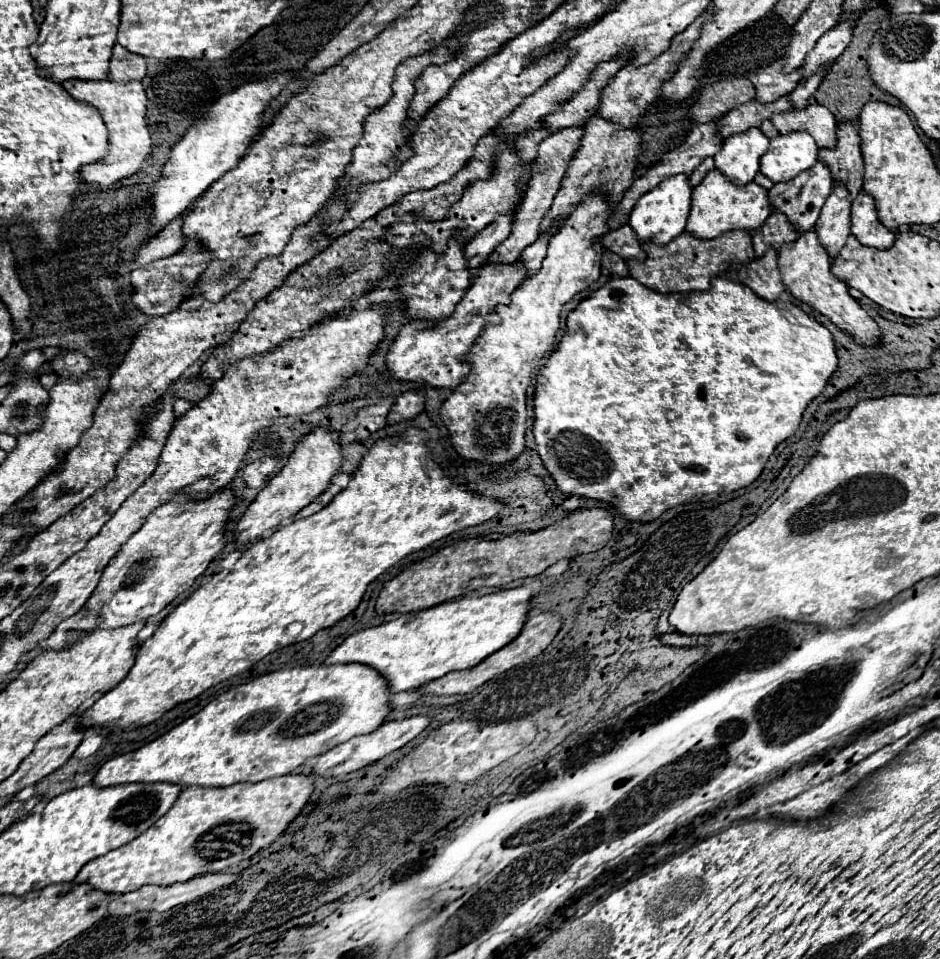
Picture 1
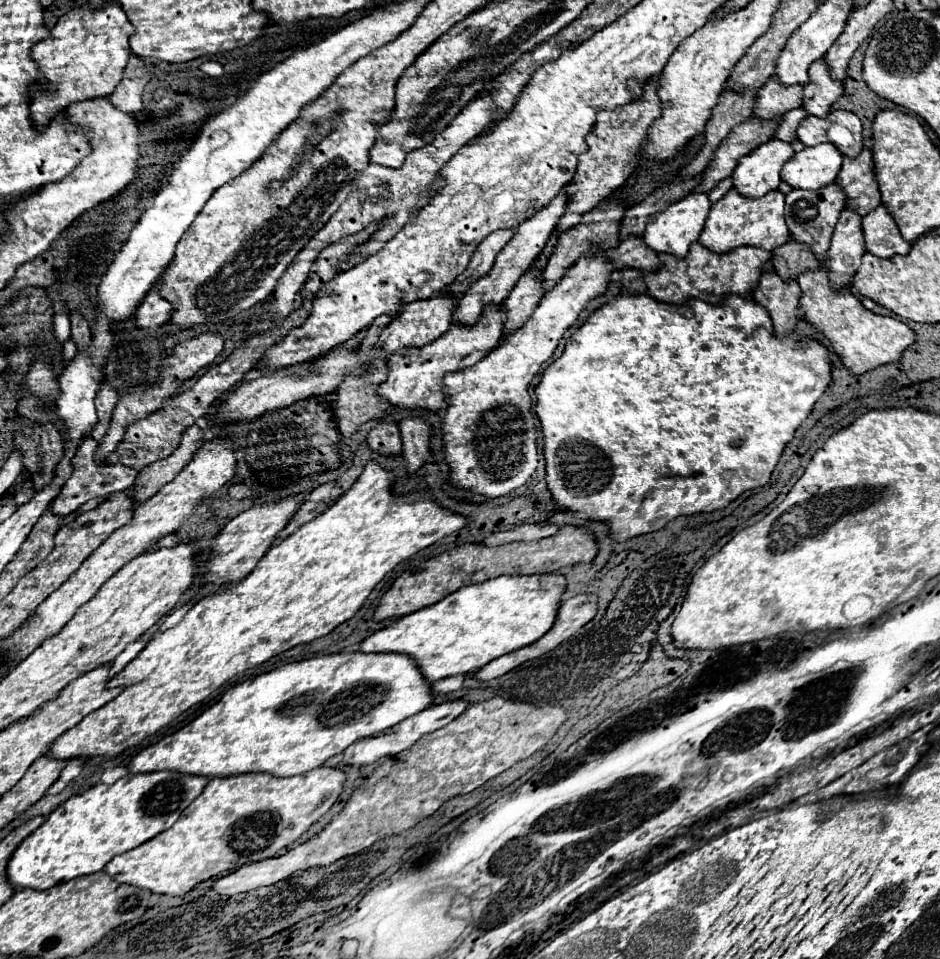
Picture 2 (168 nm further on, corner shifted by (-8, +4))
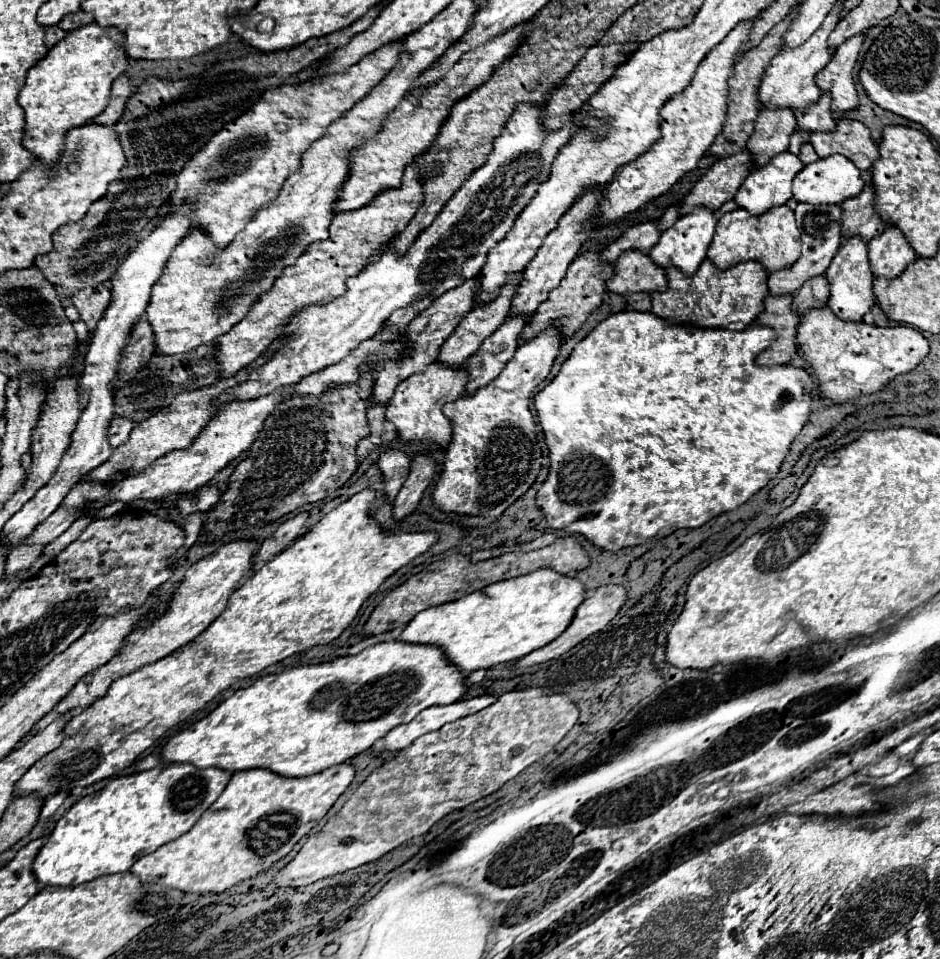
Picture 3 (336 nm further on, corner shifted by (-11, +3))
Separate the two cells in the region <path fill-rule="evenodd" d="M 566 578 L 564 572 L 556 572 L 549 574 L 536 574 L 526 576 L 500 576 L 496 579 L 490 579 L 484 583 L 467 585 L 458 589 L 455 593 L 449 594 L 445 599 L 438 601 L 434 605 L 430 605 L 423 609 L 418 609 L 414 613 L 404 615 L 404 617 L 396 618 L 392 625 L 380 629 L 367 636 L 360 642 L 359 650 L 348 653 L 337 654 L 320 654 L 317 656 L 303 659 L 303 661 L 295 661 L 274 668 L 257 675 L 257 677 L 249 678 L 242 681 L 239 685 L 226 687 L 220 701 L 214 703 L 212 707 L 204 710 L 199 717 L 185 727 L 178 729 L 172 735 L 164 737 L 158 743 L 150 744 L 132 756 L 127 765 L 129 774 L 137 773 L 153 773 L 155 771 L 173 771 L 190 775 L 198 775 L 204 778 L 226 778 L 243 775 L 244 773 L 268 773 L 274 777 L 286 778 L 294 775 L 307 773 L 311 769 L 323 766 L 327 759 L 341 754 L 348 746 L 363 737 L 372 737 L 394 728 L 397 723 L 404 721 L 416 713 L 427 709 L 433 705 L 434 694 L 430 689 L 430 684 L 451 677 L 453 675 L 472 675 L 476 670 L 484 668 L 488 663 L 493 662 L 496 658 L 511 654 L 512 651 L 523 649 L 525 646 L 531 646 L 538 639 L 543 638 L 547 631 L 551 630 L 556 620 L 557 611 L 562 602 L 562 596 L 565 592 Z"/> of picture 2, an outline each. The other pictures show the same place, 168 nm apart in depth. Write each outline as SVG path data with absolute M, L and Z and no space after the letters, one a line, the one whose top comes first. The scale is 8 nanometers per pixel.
M564 572L536 574L526 576L500 576L484 583L467 585L438 601L414 613L396 618L392 625L380 629L360 642L362 653L389 653L407 655L416 663L424 680L435 683L453 675L472 675L484 668L496 658L511 654L512 651L531 646L551 630L556 620L557 611L565 592L566 578Z
M359 650L348 653L337 654L320 654L317 656L303 659L303 661L295 661L274 668L273 671L268 671L257 675L257 677L249 678L242 681L239 685L226 687L220 701L214 703L212 707L204 710L199 717L196 717L192 722L185 727L178 729L172 735L164 737L158 743L150 744L132 756L127 765L129 774L137 773L153 773L155 771L173 771L190 775L198 775L204 778L226 778L243 775L244 773L268 773L274 777L286 778L294 775L307 773L311 769L323 766L327 759L341 754L348 746L363 737L372 737L394 728L397 723L404 721L416 713L427 709L433 705L434 694L430 689L430 682L424 680L420 670L416 668L416 663L407 655L389 654L389 653L362 653Z

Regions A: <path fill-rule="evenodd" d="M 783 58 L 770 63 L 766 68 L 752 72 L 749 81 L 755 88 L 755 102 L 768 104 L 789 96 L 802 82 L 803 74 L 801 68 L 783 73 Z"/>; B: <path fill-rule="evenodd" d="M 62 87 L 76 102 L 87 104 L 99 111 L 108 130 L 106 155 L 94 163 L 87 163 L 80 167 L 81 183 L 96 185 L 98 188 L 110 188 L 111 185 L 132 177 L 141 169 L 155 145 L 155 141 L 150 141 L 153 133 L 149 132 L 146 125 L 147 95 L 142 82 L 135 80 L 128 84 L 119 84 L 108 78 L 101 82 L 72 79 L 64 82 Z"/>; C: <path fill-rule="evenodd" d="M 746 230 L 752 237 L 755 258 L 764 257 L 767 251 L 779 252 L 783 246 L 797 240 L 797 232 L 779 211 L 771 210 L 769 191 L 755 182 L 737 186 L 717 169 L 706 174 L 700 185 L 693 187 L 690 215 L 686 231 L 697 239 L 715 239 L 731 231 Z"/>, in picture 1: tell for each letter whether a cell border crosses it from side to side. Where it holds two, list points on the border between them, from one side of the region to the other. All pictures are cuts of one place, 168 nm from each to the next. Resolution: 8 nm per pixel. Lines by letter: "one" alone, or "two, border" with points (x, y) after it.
A: one
B: one
C: two, border (771, 210), (764, 224), (750, 233)

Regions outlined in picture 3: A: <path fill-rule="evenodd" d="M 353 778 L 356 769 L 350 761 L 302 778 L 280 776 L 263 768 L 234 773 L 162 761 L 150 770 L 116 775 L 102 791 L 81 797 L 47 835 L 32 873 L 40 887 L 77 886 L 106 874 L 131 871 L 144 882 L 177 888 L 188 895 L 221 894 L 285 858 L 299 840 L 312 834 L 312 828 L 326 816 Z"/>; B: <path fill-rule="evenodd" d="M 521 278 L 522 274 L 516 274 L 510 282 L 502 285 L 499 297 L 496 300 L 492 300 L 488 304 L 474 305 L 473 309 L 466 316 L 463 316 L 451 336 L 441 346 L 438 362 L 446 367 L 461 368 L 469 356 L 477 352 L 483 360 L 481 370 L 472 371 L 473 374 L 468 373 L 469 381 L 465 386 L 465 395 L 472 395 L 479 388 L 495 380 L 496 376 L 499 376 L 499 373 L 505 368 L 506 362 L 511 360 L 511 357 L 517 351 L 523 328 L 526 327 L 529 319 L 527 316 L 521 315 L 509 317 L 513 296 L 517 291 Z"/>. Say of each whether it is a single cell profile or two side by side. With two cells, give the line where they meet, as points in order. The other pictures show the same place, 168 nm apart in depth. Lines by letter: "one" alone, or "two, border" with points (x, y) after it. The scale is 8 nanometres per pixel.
A: two, border (233, 772), (230, 780), (215, 801), (186, 832), (140, 857), (130, 867), (130, 870)
B: two, border (508, 317), (480, 345), (478, 351)

